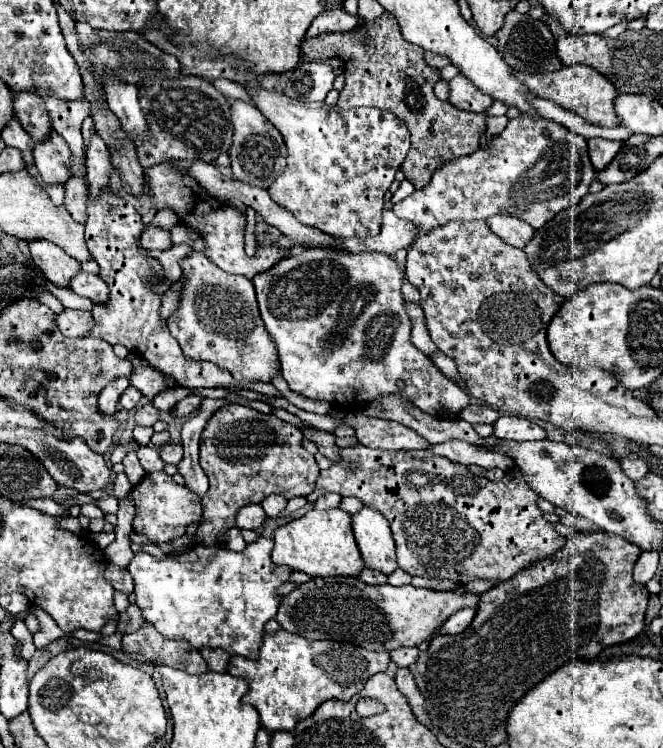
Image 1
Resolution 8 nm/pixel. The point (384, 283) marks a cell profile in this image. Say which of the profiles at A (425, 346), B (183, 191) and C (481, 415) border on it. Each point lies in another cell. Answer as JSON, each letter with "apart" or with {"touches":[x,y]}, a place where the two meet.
{"A":{"touches":[410,333]},"B":{"touches":[274,265]},"C":{"touches":[462,409]}}

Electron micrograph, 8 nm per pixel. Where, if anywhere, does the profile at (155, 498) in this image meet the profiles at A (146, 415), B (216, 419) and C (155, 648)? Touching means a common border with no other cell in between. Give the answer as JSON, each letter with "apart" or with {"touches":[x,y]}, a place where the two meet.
{"A":"apart","B":{"touches":[202,509]},"C":"apart"}

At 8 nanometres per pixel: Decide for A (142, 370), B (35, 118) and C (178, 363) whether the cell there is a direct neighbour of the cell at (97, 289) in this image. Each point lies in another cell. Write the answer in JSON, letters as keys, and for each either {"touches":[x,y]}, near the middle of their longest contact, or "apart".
{"A":"apart","B":"apart","C":{"touches":[107,287]}}

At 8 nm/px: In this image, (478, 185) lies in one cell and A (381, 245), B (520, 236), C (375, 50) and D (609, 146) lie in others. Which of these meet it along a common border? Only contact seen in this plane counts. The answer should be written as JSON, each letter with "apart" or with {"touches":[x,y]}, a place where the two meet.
{"A":{"touches":[406,219]},"B":{"touches":[514,216]},"C":{"touches":[446,163]},"D":{"touches":[589,157]}}

